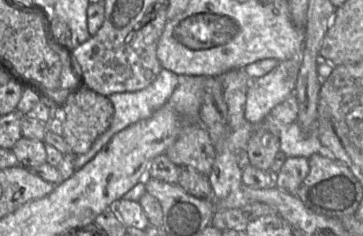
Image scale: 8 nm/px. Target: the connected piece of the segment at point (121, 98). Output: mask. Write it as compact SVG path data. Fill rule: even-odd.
M162 68L157 78L148 87L135 92L121 92L109 95L108 98L114 106L112 123L110 127L95 140L86 153L77 155L75 169L78 170L90 162L94 156L108 144L116 133L140 120L150 117L153 113L159 110L168 101L179 82L180 77L176 73Z

